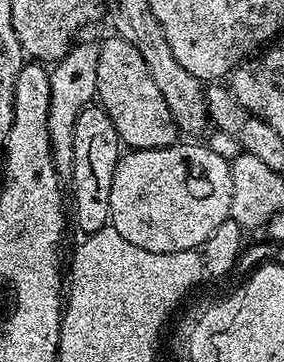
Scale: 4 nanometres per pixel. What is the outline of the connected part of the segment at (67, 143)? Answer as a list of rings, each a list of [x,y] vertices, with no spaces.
[[[76,42],[61,59],[54,61],[49,72],[49,142],[55,168],[63,178],[70,177],[73,166],[73,126],[77,126],[81,110],[96,99],[98,57],[98,43]]]

